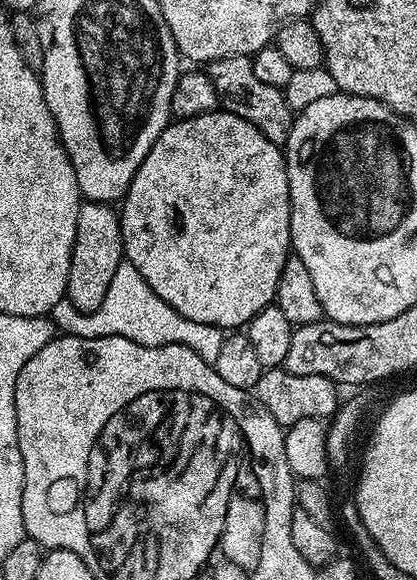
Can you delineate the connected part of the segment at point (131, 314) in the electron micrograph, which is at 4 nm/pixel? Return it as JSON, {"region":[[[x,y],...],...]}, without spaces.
{"region":[[[127,261],[118,265],[114,272],[114,281],[112,282],[112,294],[110,296],[110,308],[112,307],[112,327],[111,334],[121,335],[130,341],[138,341],[138,345],[186,345],[186,349],[194,349],[202,361],[213,365],[218,361],[218,353],[222,349],[222,341],[226,335],[223,330],[214,325],[202,325],[202,321],[190,321],[178,313],[134,269],[134,265]]]}

